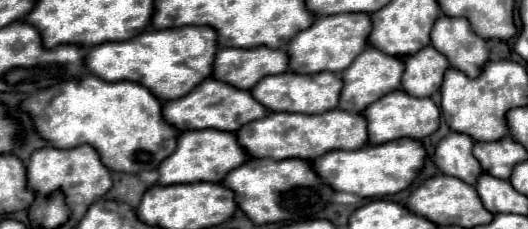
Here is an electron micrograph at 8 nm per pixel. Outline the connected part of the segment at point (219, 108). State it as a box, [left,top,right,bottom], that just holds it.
[164,78,268,132]

